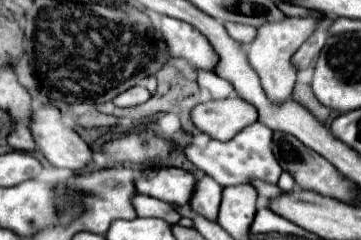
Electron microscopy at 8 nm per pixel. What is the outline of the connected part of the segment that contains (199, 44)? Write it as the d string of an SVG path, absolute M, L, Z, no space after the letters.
M162 16L162 38L172 60L182 58L194 70L216 70L220 62L216 50L210 46L208 38L204 38L190 24Z

